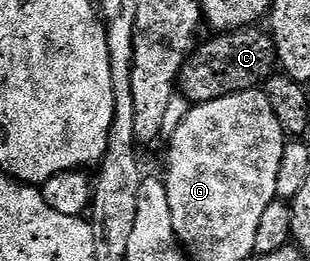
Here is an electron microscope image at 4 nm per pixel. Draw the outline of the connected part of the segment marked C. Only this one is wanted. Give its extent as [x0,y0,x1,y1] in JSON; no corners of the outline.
[179,26,278,105]

